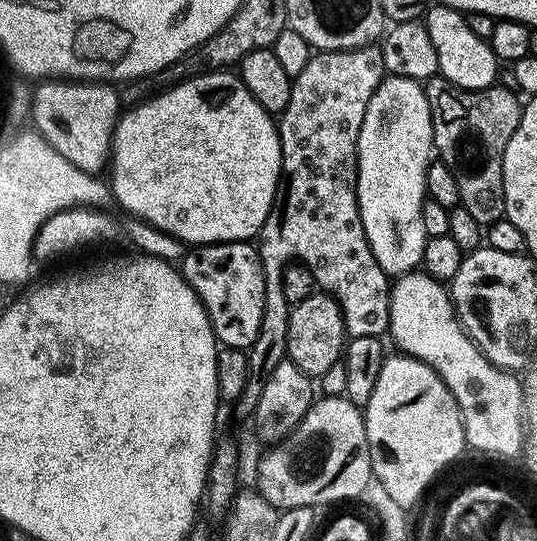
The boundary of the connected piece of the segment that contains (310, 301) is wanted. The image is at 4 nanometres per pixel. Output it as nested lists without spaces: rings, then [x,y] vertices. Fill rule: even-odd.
[[[316,292],[294,303],[287,315],[286,357],[312,380],[319,379],[337,364],[345,353],[349,335],[343,323],[343,313],[334,298],[326,292]]]

